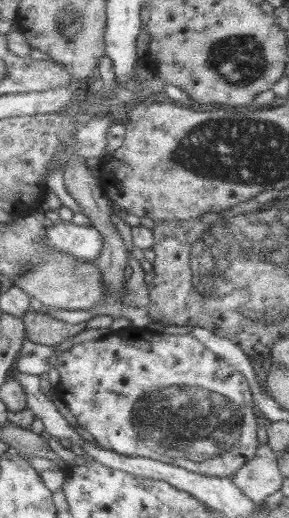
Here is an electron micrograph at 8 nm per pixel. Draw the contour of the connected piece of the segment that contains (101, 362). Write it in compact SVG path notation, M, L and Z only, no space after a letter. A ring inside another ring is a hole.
M116 332L100 337L97 340L89 340L73 344L68 350L58 354L55 369L58 370L60 381L57 383L59 398L66 404L70 413L77 419L77 422L87 430L98 445L105 449L110 449L117 453L122 453L129 457L149 457L165 463L176 465L188 469L195 473L209 474L211 477L231 478L237 473L243 465L249 460L253 460L259 449L257 441L257 417L253 413L255 401L253 393L249 389L247 379L243 373L237 370L226 359L213 353L202 341L199 341L192 333L188 334L167 334L165 332L152 333L152 340L137 339L133 335L121 337Z

